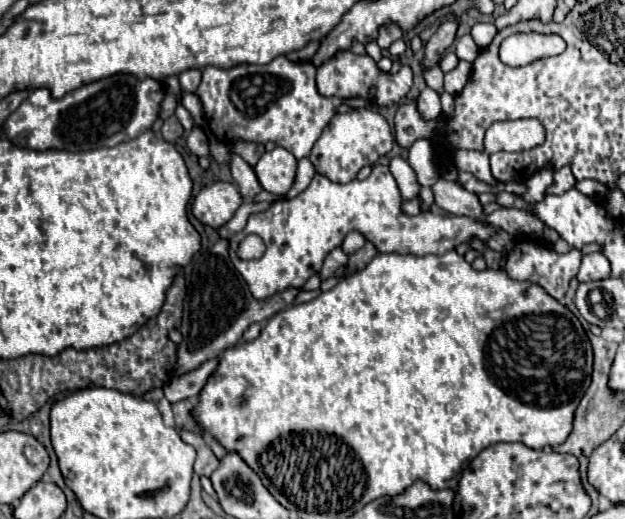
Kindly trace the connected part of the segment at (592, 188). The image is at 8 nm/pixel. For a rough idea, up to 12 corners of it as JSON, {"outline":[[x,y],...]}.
{"outline":[[581,180],[575,188],[587,196],[601,198],[609,188],[597,180]]}

